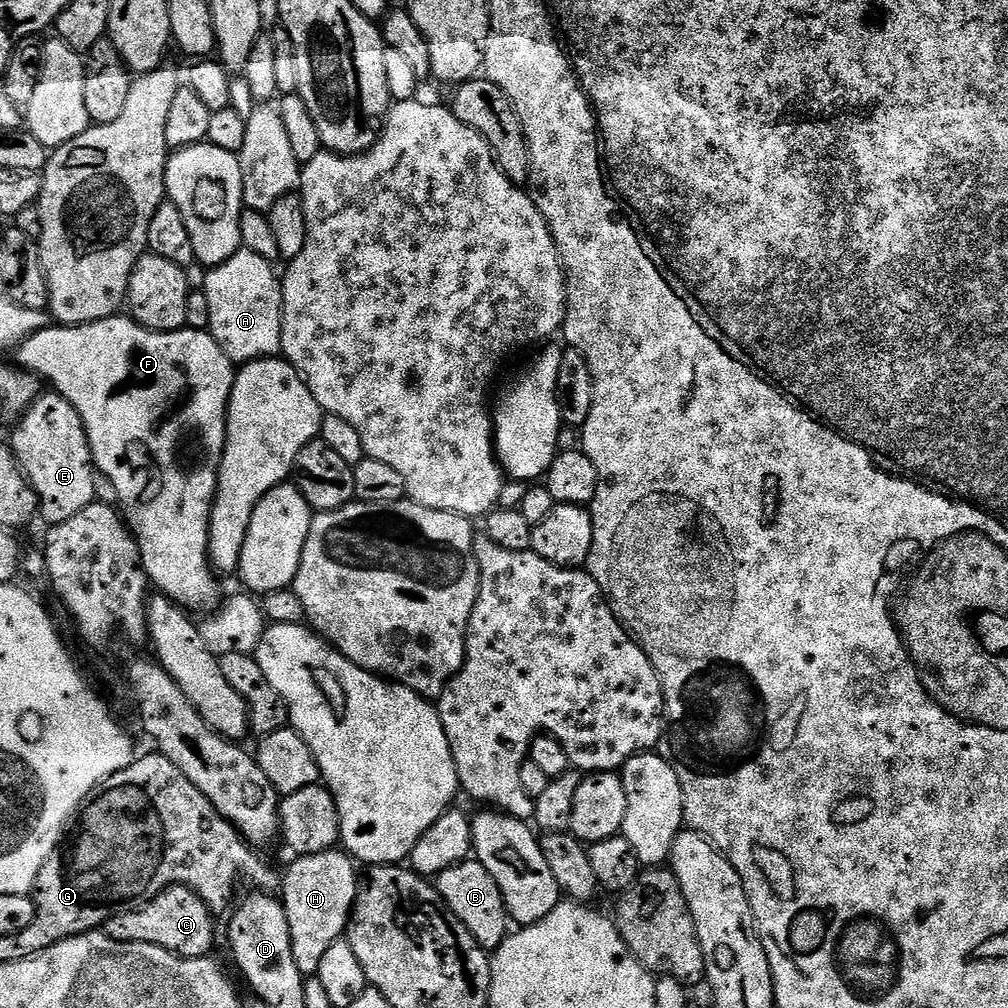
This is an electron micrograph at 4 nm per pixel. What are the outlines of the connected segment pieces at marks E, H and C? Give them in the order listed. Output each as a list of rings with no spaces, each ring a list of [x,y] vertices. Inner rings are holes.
[[[55,390],[45,391],[24,411],[24,415],[20,417],[13,428],[16,429],[12,432],[10,447],[24,472],[24,477],[28,479],[30,486],[36,492],[36,497],[40,500],[39,515],[42,520],[44,516],[45,525],[51,526],[66,522],[70,518],[74,518],[74,514],[86,510],[86,506],[94,503],[97,499],[98,469],[92,462],[92,451],[86,434],[86,426],[78,414],[78,410],[74,410],[74,406],[70,406],[70,402],[66,402],[66,398],[59,396]]]
[[[343,850],[319,852],[293,861],[284,876],[282,903],[290,926],[294,962],[298,962],[298,970],[305,978],[312,978],[322,966],[322,954],[348,931],[358,887],[357,865]]]
[[[174,884],[140,908],[110,918],[106,931],[110,938],[118,942],[146,942],[162,946],[179,956],[198,958],[208,956],[216,944],[216,924],[212,920],[215,920],[214,914],[194,889]]]

